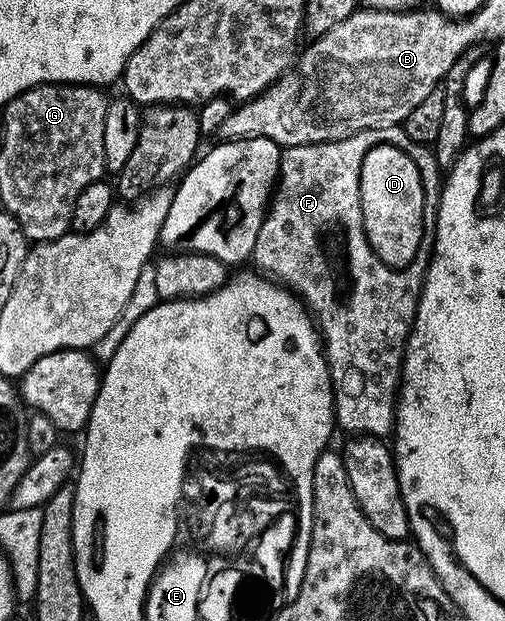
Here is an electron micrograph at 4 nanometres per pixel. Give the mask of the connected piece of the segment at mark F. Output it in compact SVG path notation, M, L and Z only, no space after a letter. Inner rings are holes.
M398 124L396 126L388 126L387 128L364 130L358 134L352 134L343 140L335 140L334 142L285 146L281 151L281 173L275 183L275 193L271 198L271 209L266 213L263 224L259 228L259 236L255 240L255 248L253 249L253 257L251 259L252 265L257 265L258 267L254 267L264 277L280 284L284 289L292 290L307 307L319 331L319 337L325 351L325 359L329 362L329 379L333 382L333 417L340 429L342 426L343 429L349 430L345 432L353 436L385 436L393 429L395 399L399 393L401 384L401 360L405 357L405 342L409 339L409 331L413 328L413 317L417 315L417 300L421 296L421 284L425 277L426 268L426 263L424 261L421 262L421 260L414 261L406 269L393 269L389 267L369 246L368 237L365 234L363 212L360 206L360 166L363 164L367 152L371 151L371 148L385 143L402 149L407 156L411 156L411 159L415 162L415 167L421 173L422 188L425 189L426 199L436 199L443 185L443 167L437 163L434 151L430 147L420 146L415 140L411 140L411 136L407 136L404 125Z

